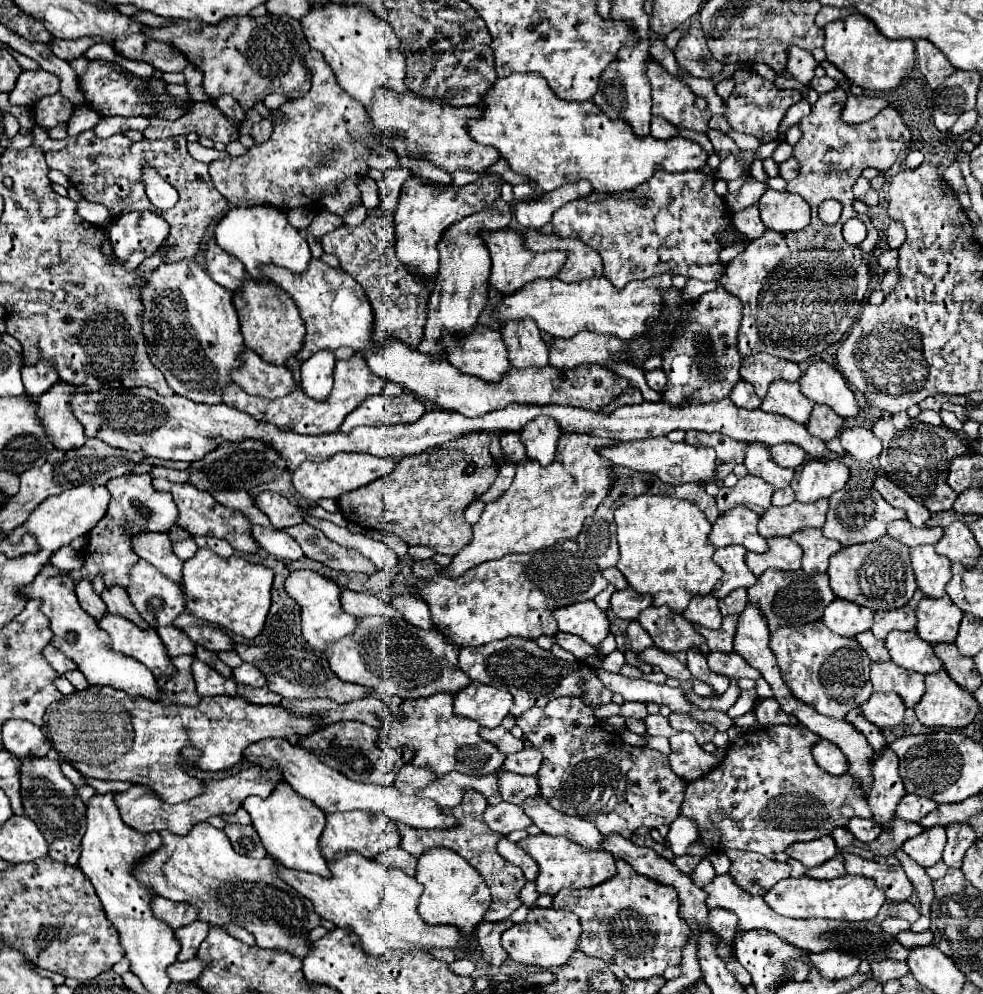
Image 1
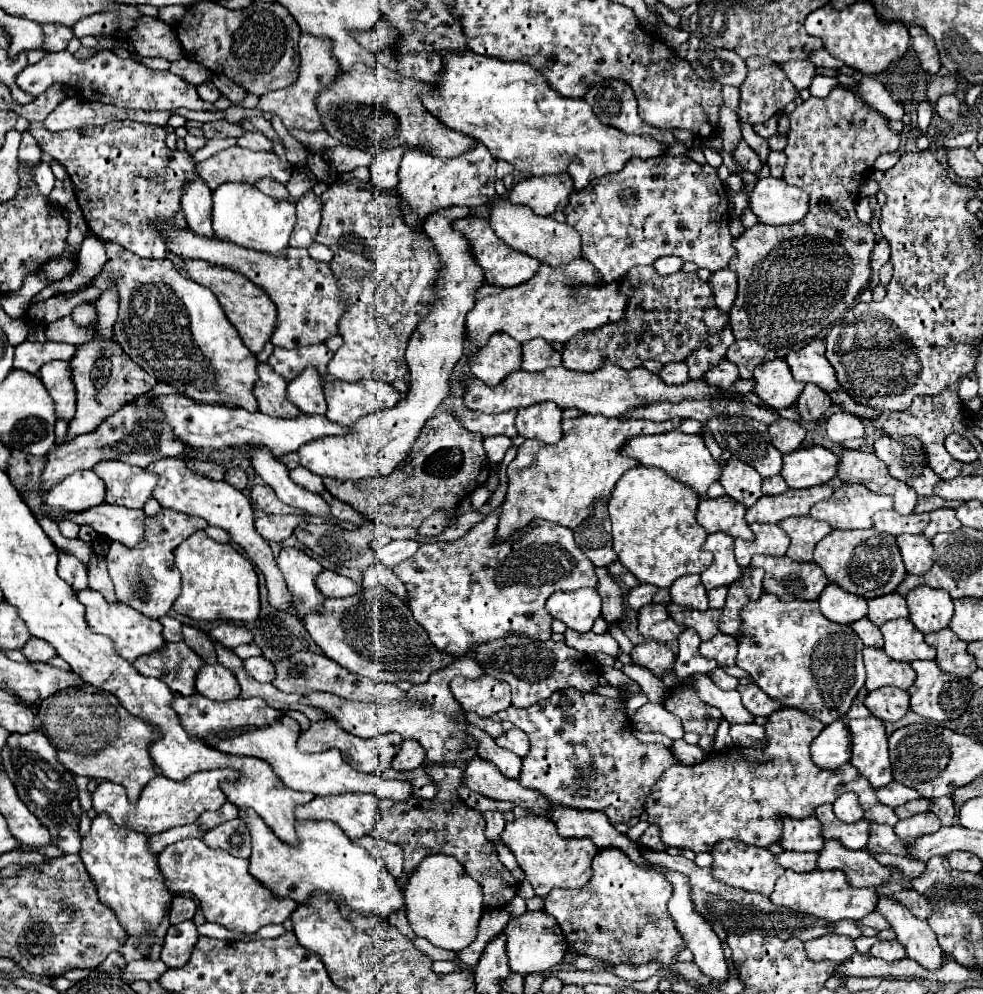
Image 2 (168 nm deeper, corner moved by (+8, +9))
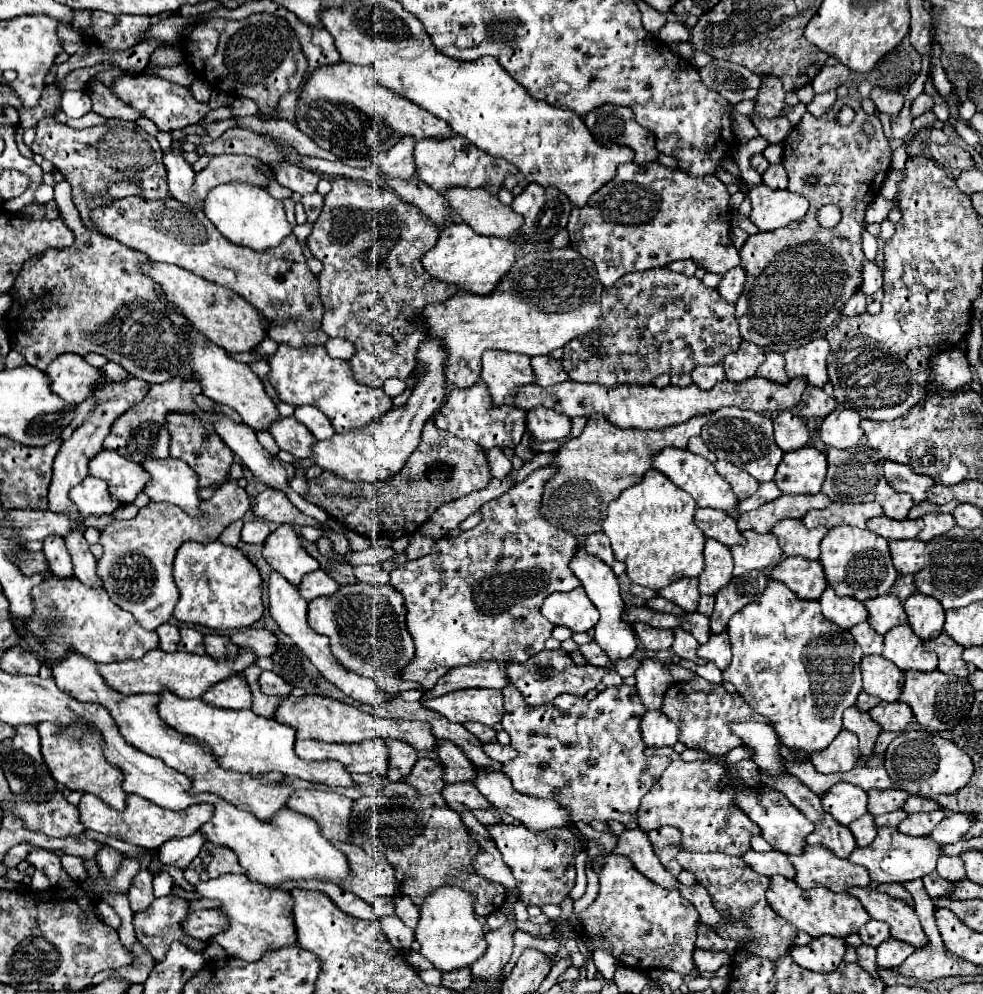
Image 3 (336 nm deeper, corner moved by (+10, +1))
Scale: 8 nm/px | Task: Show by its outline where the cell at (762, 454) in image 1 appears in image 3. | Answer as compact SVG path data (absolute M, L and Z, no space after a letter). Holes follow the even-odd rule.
M720 408L708 414L708 424L702 430L702 440L716 458L728 460L730 464L746 470L758 482L768 482L774 478L776 468L784 456L784 452L776 446L772 434L772 420L740 408Z

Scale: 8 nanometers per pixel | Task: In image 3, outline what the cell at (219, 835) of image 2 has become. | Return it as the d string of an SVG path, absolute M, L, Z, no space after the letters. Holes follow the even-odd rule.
M210 844L210 852L212 852L212 862L206 868L210 878L218 878L220 874L246 874L246 870L240 868L238 858L232 850Z

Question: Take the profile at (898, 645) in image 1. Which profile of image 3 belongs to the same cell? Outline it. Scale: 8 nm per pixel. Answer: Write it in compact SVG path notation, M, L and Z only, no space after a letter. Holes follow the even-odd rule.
M908 624L890 628L884 634L884 652L882 656L894 662L900 670L918 670L932 672L938 666L936 654L924 650L924 640L918 638Z

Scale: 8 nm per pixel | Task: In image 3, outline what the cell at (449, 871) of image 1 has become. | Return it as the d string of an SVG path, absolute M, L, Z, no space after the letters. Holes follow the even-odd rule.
M440 886L420 906L420 922L416 928L416 940L420 942L420 952L434 964L440 972L452 972L458 968L472 966L488 948L484 942L484 928L474 916L474 898L462 888Z

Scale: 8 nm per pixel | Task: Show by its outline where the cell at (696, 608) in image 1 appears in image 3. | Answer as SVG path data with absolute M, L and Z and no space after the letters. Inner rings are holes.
M680 578L680 580L672 582L670 586L666 586L664 590L660 590L658 594L668 598L670 602L678 604L686 612L696 612L698 600L700 600L698 580L696 578Z

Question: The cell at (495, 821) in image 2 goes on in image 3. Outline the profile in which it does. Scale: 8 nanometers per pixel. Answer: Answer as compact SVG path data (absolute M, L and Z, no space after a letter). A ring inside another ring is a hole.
M474 810L474 816L480 824L496 824L496 822L502 822L500 820L500 812L496 810Z

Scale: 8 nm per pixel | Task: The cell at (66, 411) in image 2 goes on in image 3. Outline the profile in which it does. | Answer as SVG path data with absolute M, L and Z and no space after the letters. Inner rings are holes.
M60 354L46 370L56 392L68 404L80 404L92 394L92 386L100 382L102 370L94 368L80 354Z

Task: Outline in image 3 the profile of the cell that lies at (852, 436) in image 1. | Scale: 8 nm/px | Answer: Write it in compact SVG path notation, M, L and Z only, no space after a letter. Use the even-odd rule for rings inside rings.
M838 408L828 414L820 426L822 442L834 448L856 446L862 434L864 432L860 428L860 414L856 414L856 410L846 408Z

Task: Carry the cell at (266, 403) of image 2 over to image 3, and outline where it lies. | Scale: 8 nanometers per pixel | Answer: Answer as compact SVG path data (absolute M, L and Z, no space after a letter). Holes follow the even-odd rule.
M296 418L276 420L270 428L270 434L278 442L280 450L286 450L296 458L308 458L312 454L312 446L316 444L316 438Z

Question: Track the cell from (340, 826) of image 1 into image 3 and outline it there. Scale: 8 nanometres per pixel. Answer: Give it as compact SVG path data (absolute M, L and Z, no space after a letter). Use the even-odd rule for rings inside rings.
M296 790L296 794L288 798L286 806L294 812L310 816L320 826L320 832L324 834L324 838L348 842L348 818L350 818L350 808L352 808L350 798L340 796L336 792L328 792L328 790Z

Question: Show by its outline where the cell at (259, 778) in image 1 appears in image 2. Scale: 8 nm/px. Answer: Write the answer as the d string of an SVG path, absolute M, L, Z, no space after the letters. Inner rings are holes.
M224 768L224 770L208 770L208 772L194 772L192 776L188 776L186 780L178 782L178 780L170 780L166 776L156 776L142 792L138 802L128 802L126 798L126 788L118 786L114 782L100 782L96 792L92 794L92 806L94 810L106 812L110 814L110 818L114 822L118 822L118 826L130 826L130 830L138 830L144 834L158 834L164 830L170 830L174 826L184 826L184 824L192 824L198 820L198 816L206 810L218 810L224 802L226 796L220 790L220 782L228 780L228 782L236 782L240 780L240 772L232 770L232 768Z

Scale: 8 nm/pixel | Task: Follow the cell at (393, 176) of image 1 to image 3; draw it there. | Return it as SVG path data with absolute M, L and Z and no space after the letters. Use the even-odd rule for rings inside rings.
M400 138L400 142L396 142L396 146L392 146L392 150L382 152L378 156L378 164L382 168L382 172L386 176L396 176L396 178L410 178L416 172L416 164L414 164L414 138Z

